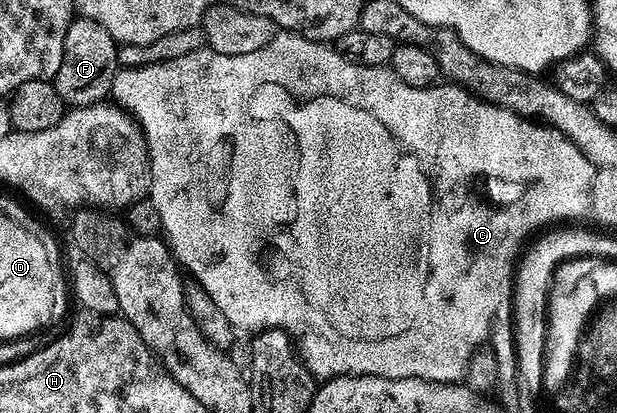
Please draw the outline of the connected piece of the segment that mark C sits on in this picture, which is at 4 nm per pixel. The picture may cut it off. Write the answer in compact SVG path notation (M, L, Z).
M274 32L273 38L267 43L267 47L259 47L259 51L247 51L247 55L223 55L214 49L200 47L189 54L179 56L179 58L154 61L149 65L131 68L118 68L113 80L111 97L116 104L133 114L145 135L145 146L149 149L149 192L147 198L159 211L164 240L173 256L177 258L178 266L188 276L190 273L191 276L189 277L200 284L208 295L211 295L212 302L219 307L220 311L223 311L234 330L282 329L286 337L292 340L297 356L305 362L311 375L322 382L329 381L332 377L382 377L383 379L411 379L414 377L424 381L434 381L440 385L460 382L472 352L486 344L485 336L488 335L489 328L493 325L493 316L496 315L497 308L504 301L506 304L512 298L515 262L526 244L527 238L525 239L525 236L528 233L531 233L530 235L536 234L554 223L568 222L570 220L568 217L581 217L584 213L586 216L590 212L589 196L593 186L595 167L561 133L556 133L553 129L540 123L527 121L498 105L480 101L466 89L460 89L459 86L452 83L434 83L427 89L407 87L407 83L403 83L403 79L396 77L392 69L384 65L379 67L356 65L348 61L342 53L337 52L336 48L330 47L326 42L312 41L306 37L301 37L298 33Z

